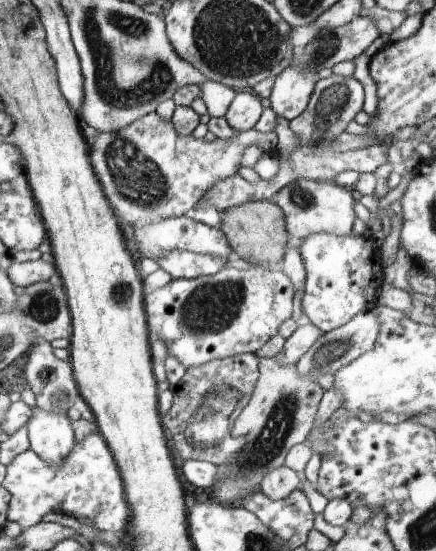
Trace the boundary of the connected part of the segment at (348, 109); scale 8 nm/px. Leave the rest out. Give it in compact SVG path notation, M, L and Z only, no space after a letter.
M335 72L328 78L319 79L314 83L307 109L289 121L289 126L295 134L310 142L316 138L330 139L345 131L348 123L362 110L364 104L364 91L356 78L350 75L342 77Z

